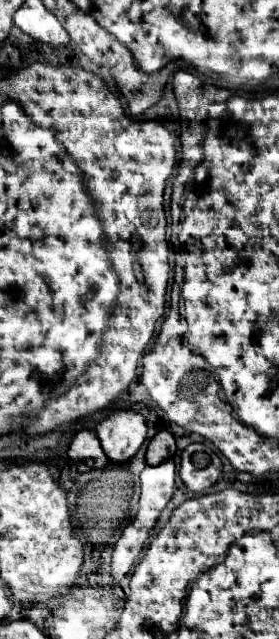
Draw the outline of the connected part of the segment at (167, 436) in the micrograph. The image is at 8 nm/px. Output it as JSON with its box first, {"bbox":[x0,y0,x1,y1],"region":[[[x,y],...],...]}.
{"bbox":[145,430,177,466],"region":[[[161,430],[161,432],[157,432],[157,434],[151,438],[151,442],[149,442],[149,446],[147,446],[145,460],[147,460],[149,466],[157,466],[157,464],[161,464],[163,460],[175,456],[175,450],[177,450],[177,448],[175,448],[175,438],[173,438],[173,434],[171,434],[169,430]]]}

